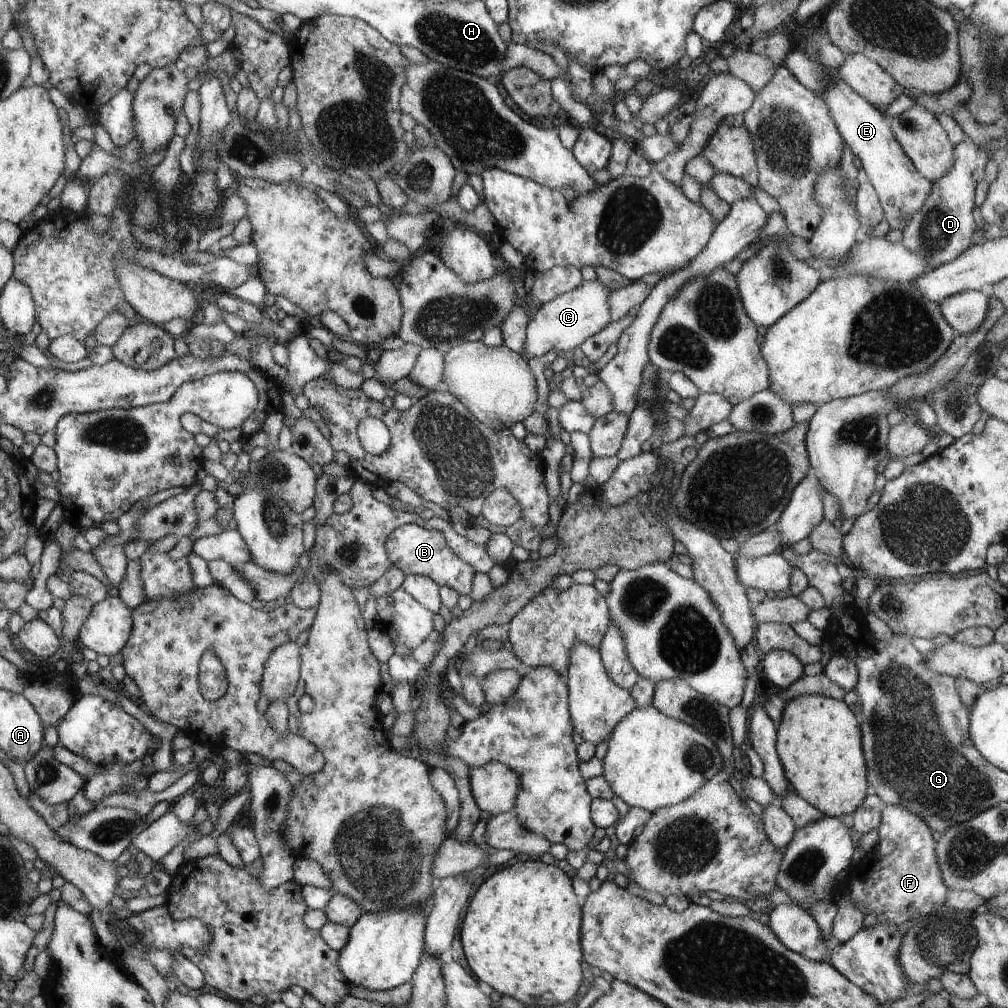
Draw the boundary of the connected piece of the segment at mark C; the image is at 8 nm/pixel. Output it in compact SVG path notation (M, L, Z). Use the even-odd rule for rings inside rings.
M598 277L593 281L583 280L582 286L578 286L576 290L564 292L558 298L540 305L537 313L529 321L523 358L526 360L538 358L551 350L562 350L564 353L567 350L574 351L586 339L606 328L612 322L608 301L616 289L605 284L608 282L602 282Z

